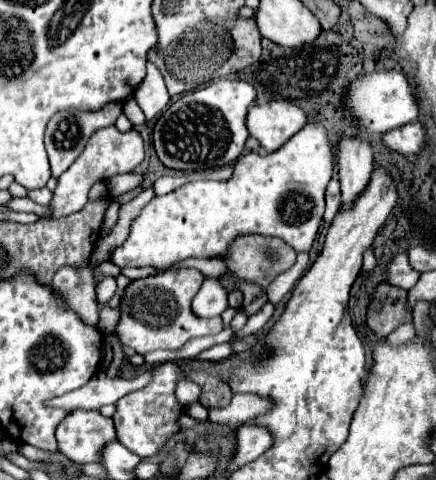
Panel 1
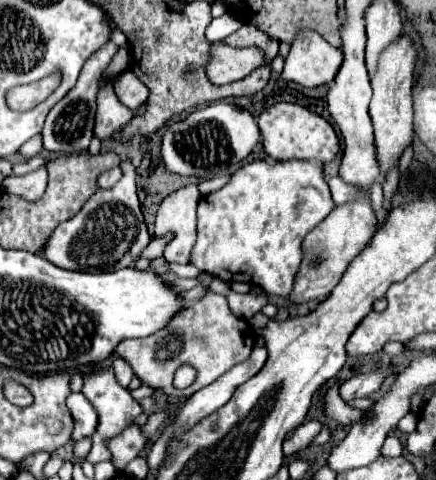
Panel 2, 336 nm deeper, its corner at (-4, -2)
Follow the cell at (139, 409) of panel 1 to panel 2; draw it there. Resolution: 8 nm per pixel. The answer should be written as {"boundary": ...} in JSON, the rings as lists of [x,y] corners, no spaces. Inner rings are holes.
{"boundary":[[[96,368],[90,374],[84,374],[84,386],[82,386],[82,394],[86,396],[86,400],[94,406],[94,410],[98,412],[98,428],[92,434],[92,450],[86,456],[86,460],[90,462],[102,462],[102,460],[112,461],[112,456],[108,452],[108,448],[104,446],[112,436],[118,436],[126,426],[130,426],[134,422],[134,418],[138,414],[142,414],[142,406],[130,396],[130,392],[126,388],[122,388],[116,378],[114,378],[114,370],[108,368]]]}

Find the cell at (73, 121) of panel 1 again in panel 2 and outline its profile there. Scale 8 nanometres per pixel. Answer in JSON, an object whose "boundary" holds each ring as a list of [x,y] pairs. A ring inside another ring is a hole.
{"boundary":[[[108,40],[108,44],[104,44],[104,48],[100,48],[96,54],[92,54],[82,72],[80,78],[76,82],[76,86],[72,88],[72,92],[68,92],[68,96],[64,96],[48,114],[46,124],[44,124],[44,148],[50,152],[62,152],[62,154],[74,154],[74,152],[84,152],[88,150],[88,144],[92,140],[92,130],[94,130],[94,114],[96,114],[96,92],[100,88],[100,74],[104,72],[104,68],[110,64],[112,56],[116,54],[118,46],[114,42]]]}

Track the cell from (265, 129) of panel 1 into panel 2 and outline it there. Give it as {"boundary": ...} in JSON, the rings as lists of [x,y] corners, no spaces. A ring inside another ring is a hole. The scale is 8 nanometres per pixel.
{"boundary":[[[274,104],[264,110],[258,118],[258,126],[262,132],[262,144],[268,156],[274,160],[316,160],[320,164],[328,164],[340,152],[340,138],[334,132],[332,124],[322,116],[302,108],[298,104]]]}

